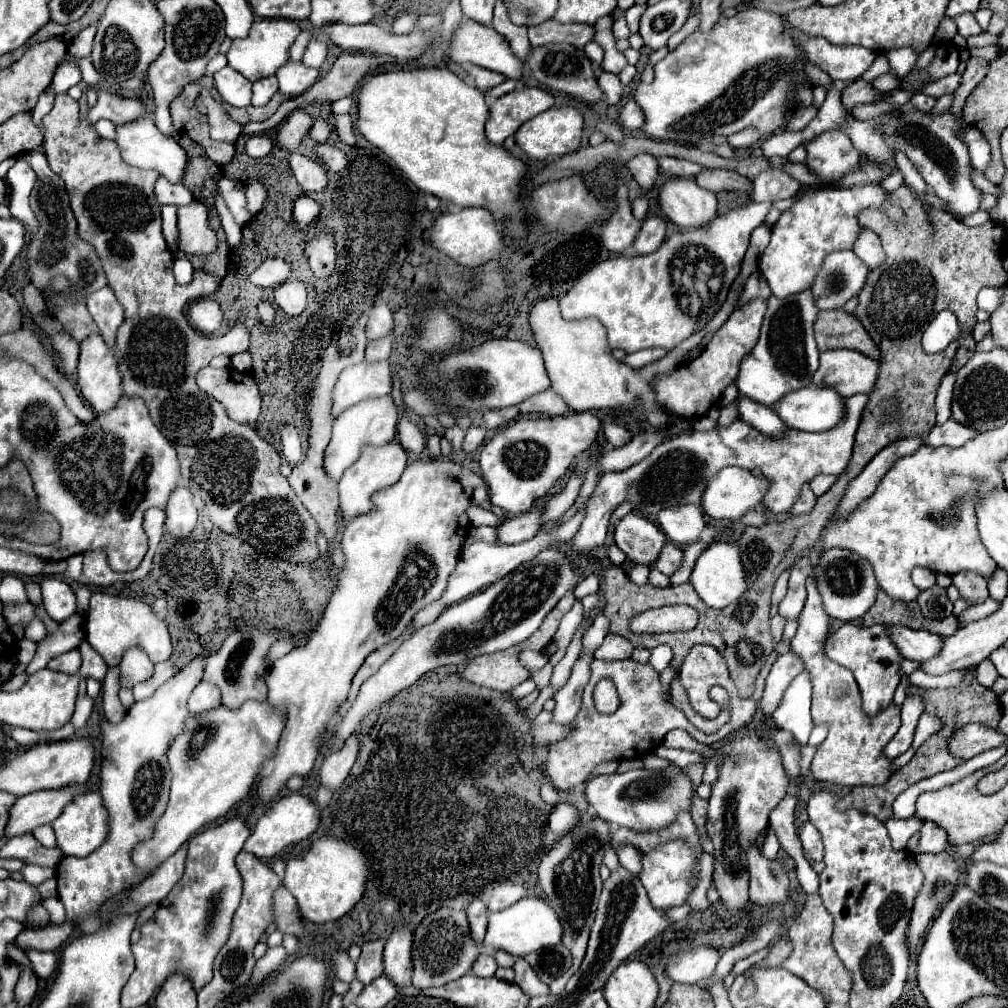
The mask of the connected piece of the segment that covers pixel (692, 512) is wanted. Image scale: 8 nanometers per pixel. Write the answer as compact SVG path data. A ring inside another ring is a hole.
M677 504L675 508L661 510L657 522L667 538L679 546L695 542L705 528L703 512L697 504Z

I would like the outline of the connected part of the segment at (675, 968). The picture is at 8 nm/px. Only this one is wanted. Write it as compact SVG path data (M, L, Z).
M709 946L693 948L691 952L677 952L669 956L665 964L665 974L679 984L695 984L705 976L713 974L719 960L719 952Z

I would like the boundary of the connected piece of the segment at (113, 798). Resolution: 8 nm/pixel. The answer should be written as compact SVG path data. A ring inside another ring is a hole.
M211 630L209 642L205 642L211 644L209 650L203 648L203 654L193 658L189 664L181 666L181 670L163 686L159 686L153 696L135 702L121 724L105 722L101 726L105 758L101 768L101 794L109 810L109 836L105 844L101 844L85 858L65 856L55 872L57 892L59 898L63 892L63 906L67 910L67 918L79 922L85 934L97 932L101 928L101 922L97 918L91 918L91 912L95 912L105 900L137 886L147 878L145 870L133 864L131 854L139 842L149 840L149 836L153 836L155 824L167 808L171 782L167 748L173 742L173 736L177 736L183 728L189 694L203 680L205 658L217 654L227 636L229 630Z

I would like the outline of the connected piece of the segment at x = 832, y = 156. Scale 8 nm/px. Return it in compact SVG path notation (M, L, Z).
M833 130L805 142L807 166L823 180L837 180L859 164L861 152L843 130Z

